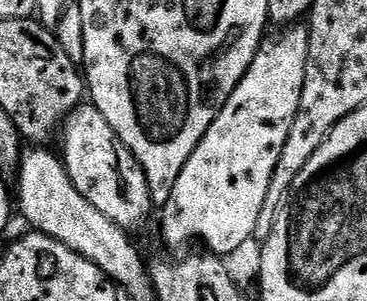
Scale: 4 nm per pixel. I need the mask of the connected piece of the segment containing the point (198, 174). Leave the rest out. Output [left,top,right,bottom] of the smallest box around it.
[161,23,309,255]

